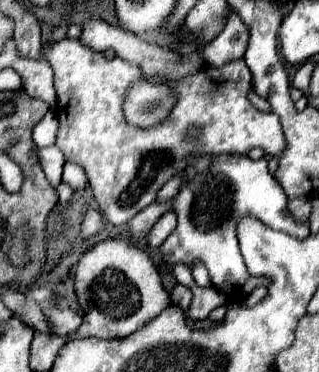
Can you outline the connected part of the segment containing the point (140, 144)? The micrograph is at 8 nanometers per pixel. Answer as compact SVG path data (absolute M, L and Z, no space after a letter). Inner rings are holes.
M71 38L45 44L43 54L55 72L57 120L59 120L57 148L65 154L67 162L75 162L85 168L93 196L99 202L101 212L115 226L129 222L137 212L141 212L151 202L155 202L161 186L173 176L183 174L183 170L191 166L191 162L195 162L199 154L201 156L203 154L235 154L235 152L247 154L251 148L259 146L267 154L279 156L285 146L279 116L261 112L249 102L253 84L251 84L251 72L247 64L243 62L243 58L229 60L227 66L223 64L221 68L203 66L199 68L199 72L189 74L181 80L169 80L165 76L147 76L135 62L123 60L119 56L115 56L113 60L107 60L101 52L91 52L79 40L71 40ZM139 80L145 80L157 86L167 86L171 94L175 96L175 106L169 112L169 116L151 128L131 126L127 124L123 116L123 102L127 98L127 90ZM193 126L199 128L197 138L189 138L189 132Z

